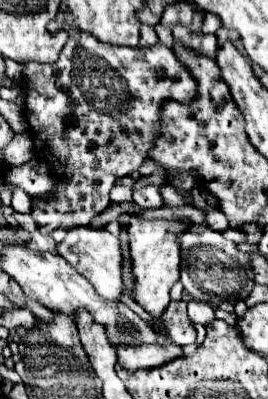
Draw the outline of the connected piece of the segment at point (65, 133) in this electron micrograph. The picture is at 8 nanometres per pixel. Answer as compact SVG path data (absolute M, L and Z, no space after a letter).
M68 29L68 31L70 31L70 39L68 39L68 43L66 43L64 49L62 49L60 59L58 59L52 67L50 67L50 65L40 65L40 63L26 63L26 65L24 65L24 77L26 77L26 83L24 83L24 89L26 89L26 109L24 109L24 115L26 115L28 123L30 123L32 137L34 137L34 141L36 141L36 143L34 143L34 145L36 145L36 151L44 153L44 155L40 155L40 157L54 169L54 173L56 173L58 177L68 179L68 185L66 185L66 187L58 187L58 189L54 191L54 201L44 203L44 201L34 199L34 203L32 203L32 215L34 215L36 223L40 225L40 231L46 233L46 235L52 233L52 231L58 229L58 227L62 227L62 229L74 229L74 227L86 227L86 225L90 225L92 219L94 219L98 213L102 213L102 211L110 205L110 197L108 197L108 195L110 195L112 187L116 185L116 181L118 181L120 177L128 175L128 173L138 171L140 165L142 165L144 161L150 159L150 145L154 145L154 141L158 139L158 121L160 121L162 105L164 105L166 101L178 101L178 103L190 105L190 103L194 101L196 93L198 93L198 83L194 81L194 75L190 73L190 69L186 69L186 65L182 65L182 63L174 57L174 53L172 53L168 47L164 47L162 43L158 43L158 45L152 45L150 49L140 49L140 47L138 47L138 53L154 53L154 85L150 83L150 79L146 79L146 87L140 85L140 89L138 89L138 91L140 91L140 97L138 97L138 101L134 101L134 103L138 103L138 105L120 105L118 109L114 107L114 111L106 111L106 107L102 107L102 105L98 107L98 103L94 103L94 101L86 95L86 83L82 83L82 81L84 81L86 77L90 79L90 71L100 71L98 67L104 67L104 61L98 63L98 61L100 61L98 53L106 53L106 47L108 47L108 45L94 41L94 37L90 37L88 33L82 33L82 31L76 31L76 29Z

